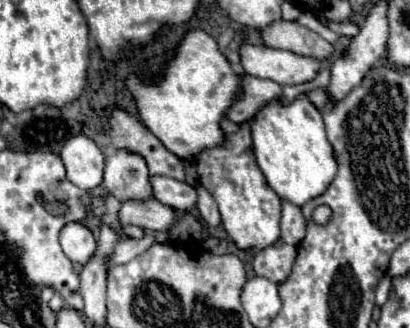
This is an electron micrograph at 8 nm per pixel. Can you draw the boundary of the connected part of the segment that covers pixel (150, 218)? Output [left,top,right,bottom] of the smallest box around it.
[118,199,174,231]

